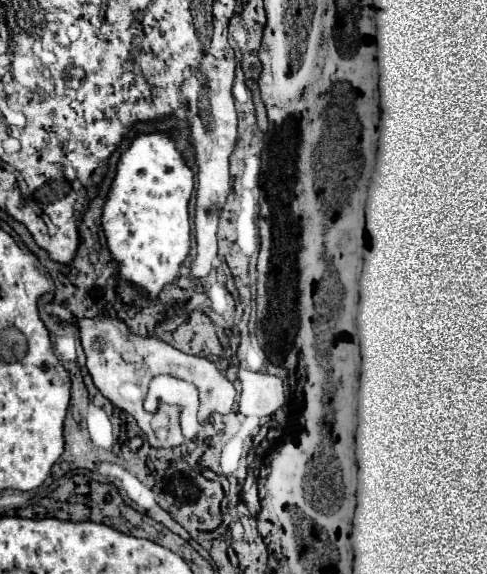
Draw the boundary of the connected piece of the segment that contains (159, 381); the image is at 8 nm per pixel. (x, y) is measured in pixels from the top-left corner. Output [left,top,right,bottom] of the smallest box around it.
[143,375,201,439]

